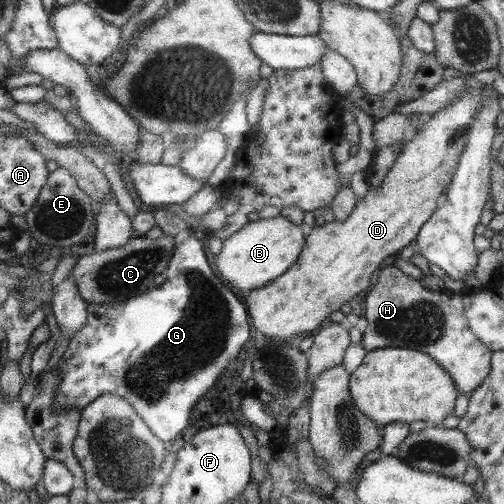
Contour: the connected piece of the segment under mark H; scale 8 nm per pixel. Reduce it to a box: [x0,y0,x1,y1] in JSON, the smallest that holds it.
[361,265,493,397]

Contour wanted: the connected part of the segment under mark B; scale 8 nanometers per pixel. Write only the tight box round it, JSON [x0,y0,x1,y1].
[216,214,305,292]

